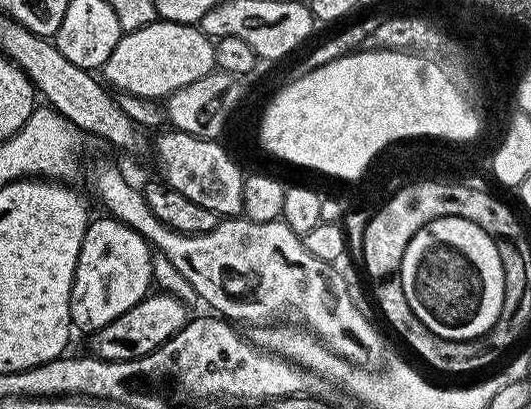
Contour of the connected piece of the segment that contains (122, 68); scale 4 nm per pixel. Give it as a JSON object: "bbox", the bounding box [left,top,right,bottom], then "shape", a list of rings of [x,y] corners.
{"bbox":[103,21,214,101],"shape":[[[158,21],[138,31],[122,34],[119,45],[115,45],[115,53],[107,57],[103,79],[118,92],[126,91],[135,97],[161,101],[214,70],[214,46],[214,40],[203,34],[200,26]]]}

